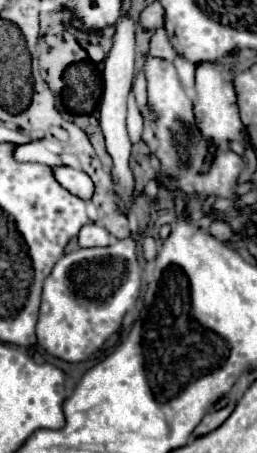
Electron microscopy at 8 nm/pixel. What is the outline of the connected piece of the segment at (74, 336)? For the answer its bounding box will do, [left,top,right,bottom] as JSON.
[37,235,141,363]

